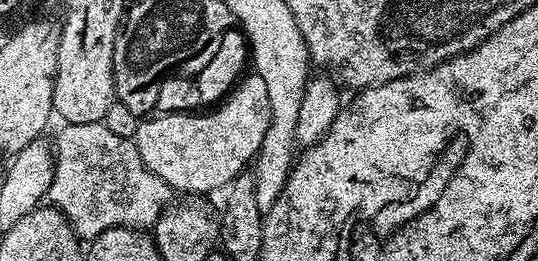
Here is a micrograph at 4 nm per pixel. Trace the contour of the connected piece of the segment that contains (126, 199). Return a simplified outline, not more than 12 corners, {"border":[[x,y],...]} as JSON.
{"border":[[65,123],[47,199],[82,240],[150,226],[133,139]]}

